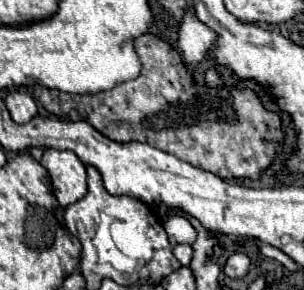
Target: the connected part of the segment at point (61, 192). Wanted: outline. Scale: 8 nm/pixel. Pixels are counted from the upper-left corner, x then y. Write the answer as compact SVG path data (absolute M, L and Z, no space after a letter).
M48 148L40 162L50 172L52 190L62 208L86 196L86 168L74 152Z

